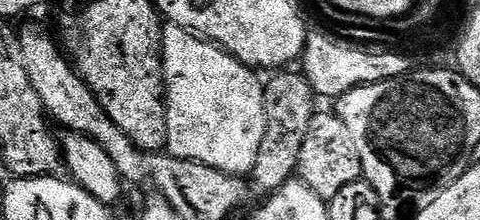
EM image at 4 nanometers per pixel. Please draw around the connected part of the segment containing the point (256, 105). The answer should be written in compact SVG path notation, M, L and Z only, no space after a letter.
M167 24L162 30L162 79L164 82L164 96L166 98L166 118L168 119L168 139L166 140L166 149L171 157L179 157L185 161L199 161L208 167L214 167L224 173L231 175L250 175L253 174L256 155L260 155L260 139L264 139L264 127L266 126L266 116L264 115L264 95L262 94L264 85L260 80L259 74L247 65L241 65L217 45L211 45L210 42L195 37L186 29L181 29L178 25Z

